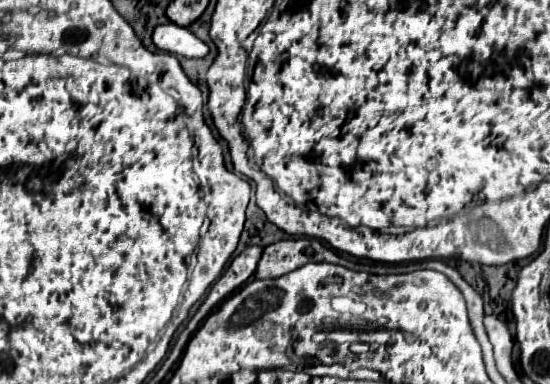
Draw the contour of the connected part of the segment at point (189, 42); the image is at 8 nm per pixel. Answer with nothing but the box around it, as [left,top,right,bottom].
[152,23,210,59]

